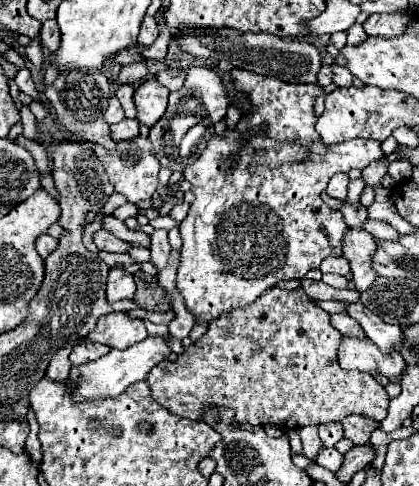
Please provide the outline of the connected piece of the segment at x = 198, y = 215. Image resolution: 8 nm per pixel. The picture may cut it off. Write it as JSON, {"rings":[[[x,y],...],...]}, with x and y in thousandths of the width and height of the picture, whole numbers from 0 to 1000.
{"rings":[[[575,140],[551,144],[551,169],[570,189],[594,198],[599,222],[585,226],[585,239],[575,239],[561,263],[508,276],[489,313],[437,350],[442,370],[461,383],[465,416],[427,465],[437,514],[418,588],[446,638],[465,650],[465,667],[499,667],[547,638],[599,626],[666,576],[718,576],[742,551],[761,551],[780,527],[814,527],[814,494],[833,465],[814,436],[776,424],[766,395],[780,387],[795,358],[828,358],[838,346],[866,350],[885,333],[914,325],[909,292],[881,288],[776,300],[776,317],[752,317],[728,300],[766,292],[752,267],[752,206],[771,198],[776,185],[761,173],[680,173],[652,156],[623,156]]]}

